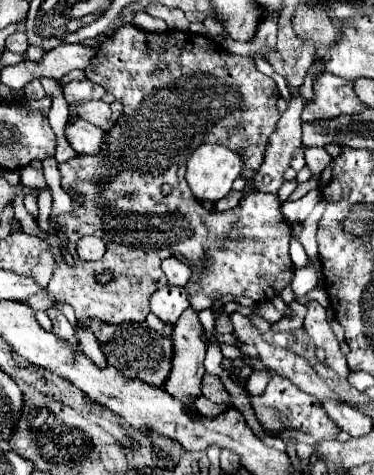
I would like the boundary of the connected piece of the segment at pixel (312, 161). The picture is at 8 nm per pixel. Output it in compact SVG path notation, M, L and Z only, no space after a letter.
M306 149L304 151L304 157L306 157L306 165L310 167L312 175L320 175L324 171L324 167L332 161L332 157L328 155L326 149Z

